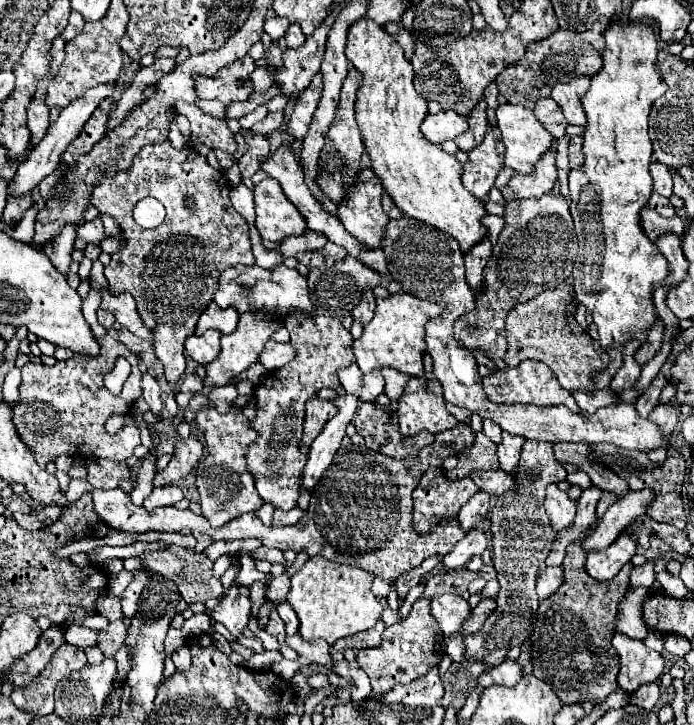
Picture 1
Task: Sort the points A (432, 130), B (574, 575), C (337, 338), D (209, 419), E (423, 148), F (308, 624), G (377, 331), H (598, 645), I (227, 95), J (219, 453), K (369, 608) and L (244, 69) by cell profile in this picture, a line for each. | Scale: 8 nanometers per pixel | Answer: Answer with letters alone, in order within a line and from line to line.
A
B H
C
D J
E
F K
G
I L

